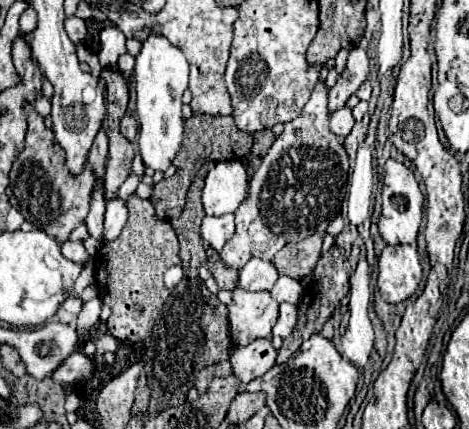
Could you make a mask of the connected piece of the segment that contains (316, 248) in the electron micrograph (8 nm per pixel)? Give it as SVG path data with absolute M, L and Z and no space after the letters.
M313 234L305 240L283 246L275 254L273 264L279 270L279 274L299 280L301 276L311 274L313 268L317 266L317 260L321 258L321 246L323 246L321 234Z

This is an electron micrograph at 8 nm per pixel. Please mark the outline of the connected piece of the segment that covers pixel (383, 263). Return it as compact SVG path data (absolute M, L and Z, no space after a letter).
M409 244L385 246L377 260L377 268L377 286L381 298L391 304L399 304L415 294L423 278L419 252Z

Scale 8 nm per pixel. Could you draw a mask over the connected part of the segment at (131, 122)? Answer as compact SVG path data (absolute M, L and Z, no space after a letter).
M127 114L123 120L121 120L121 134L125 138L129 138L131 142L135 142L135 136L137 136L137 122L131 114Z

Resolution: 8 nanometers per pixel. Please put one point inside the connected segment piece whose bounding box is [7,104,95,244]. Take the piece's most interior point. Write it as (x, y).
(40, 187)

